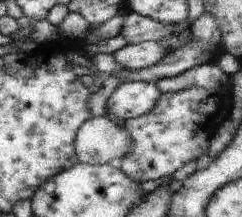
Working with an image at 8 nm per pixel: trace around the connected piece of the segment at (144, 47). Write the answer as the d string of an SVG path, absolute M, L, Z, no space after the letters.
M145 41L137 44L128 44L118 51L114 52L116 61L125 70L140 70L144 67L150 67L154 63L158 63L166 49L160 47L158 43L153 41Z

